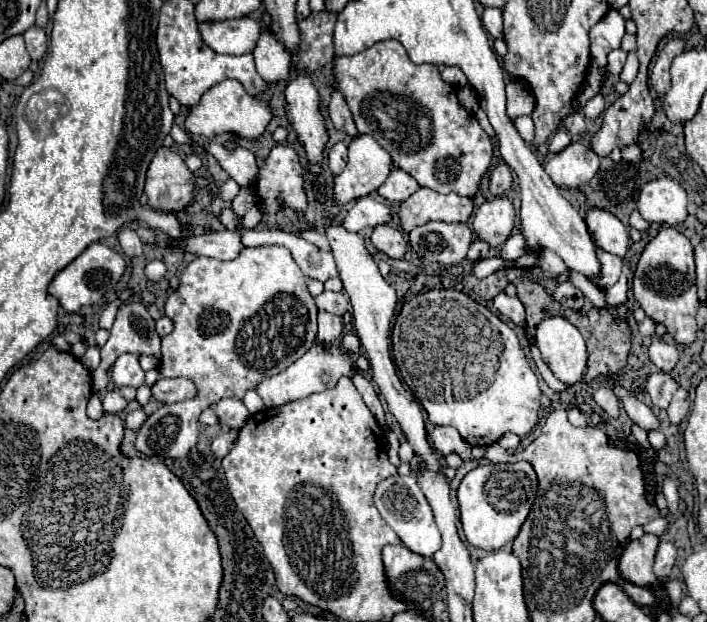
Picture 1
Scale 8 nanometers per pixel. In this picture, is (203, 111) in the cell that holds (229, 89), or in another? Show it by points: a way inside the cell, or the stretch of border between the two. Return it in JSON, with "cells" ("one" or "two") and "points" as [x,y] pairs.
{"cells":"one","points":[[211,104]]}

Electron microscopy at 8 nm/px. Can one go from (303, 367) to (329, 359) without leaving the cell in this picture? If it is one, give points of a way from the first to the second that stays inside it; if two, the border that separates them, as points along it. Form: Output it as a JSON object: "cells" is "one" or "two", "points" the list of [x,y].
{"cells":"one","points":[[316,362]]}

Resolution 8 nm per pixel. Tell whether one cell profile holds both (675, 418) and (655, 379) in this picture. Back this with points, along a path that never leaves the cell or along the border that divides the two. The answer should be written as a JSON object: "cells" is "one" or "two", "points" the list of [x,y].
{"cells":"two","points":[[666,411],[668,409],[668,406],[670,405],[670,402],[672,401],[672,398],[674,397],[674,394],[678,391],[678,388],[681,387]]}

